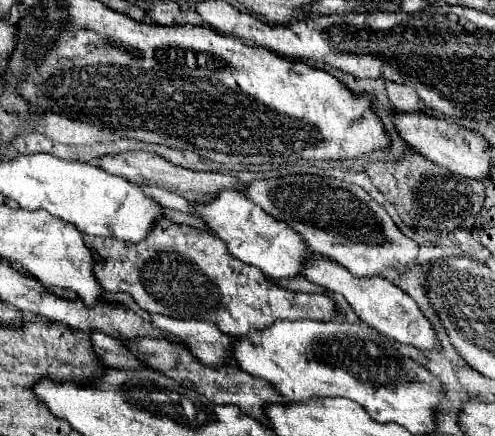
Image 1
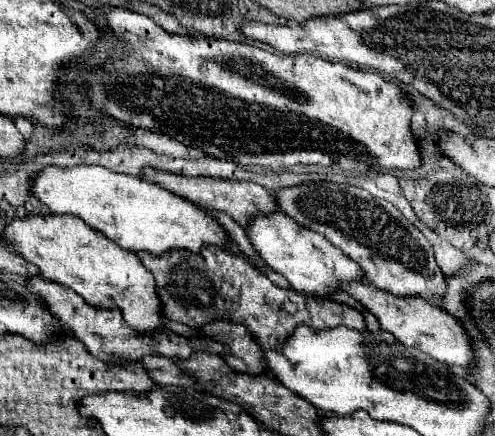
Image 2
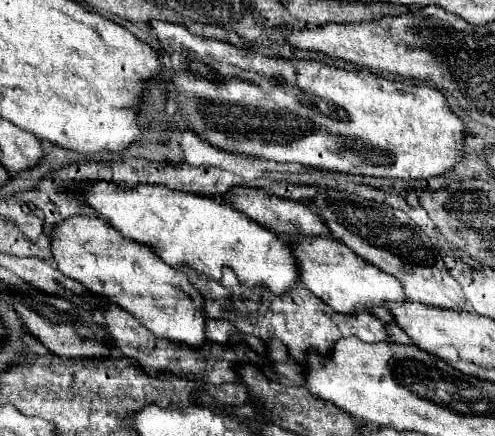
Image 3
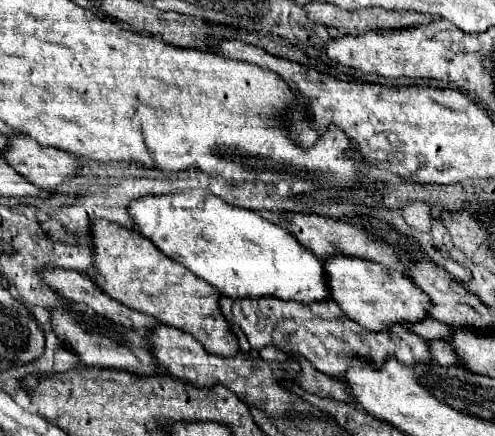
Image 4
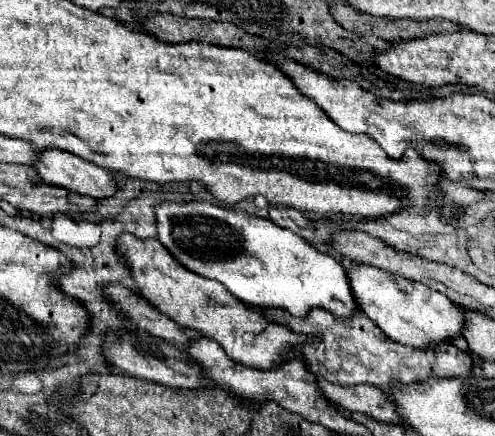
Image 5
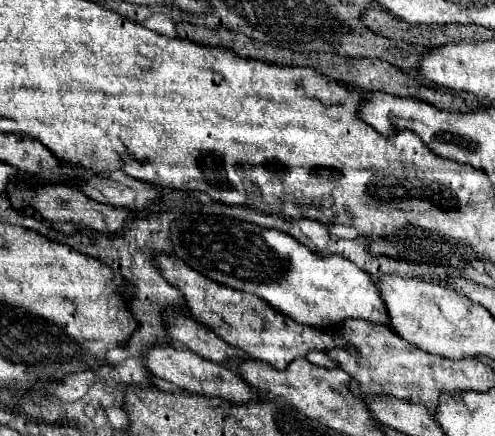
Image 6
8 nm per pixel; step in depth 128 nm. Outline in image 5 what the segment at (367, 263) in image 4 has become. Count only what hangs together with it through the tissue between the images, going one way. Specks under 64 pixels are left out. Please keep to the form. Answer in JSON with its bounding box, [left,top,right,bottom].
[348,264,462,348]

